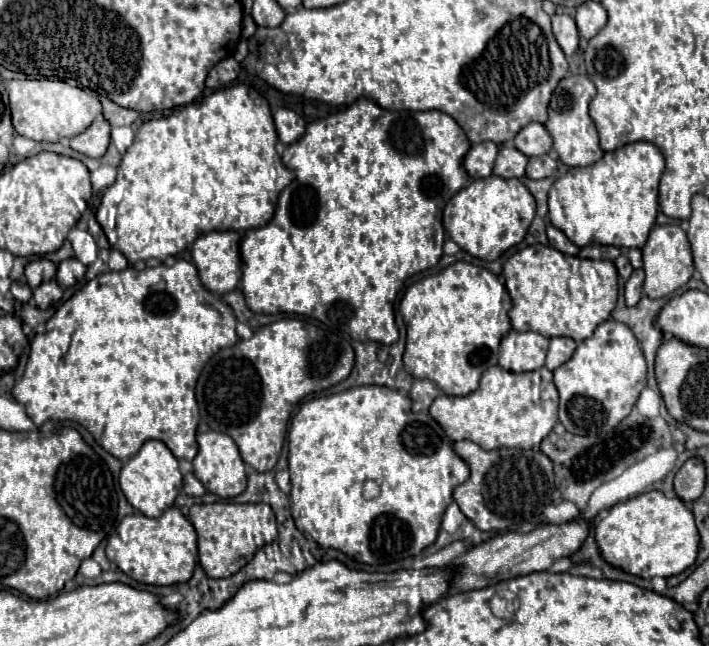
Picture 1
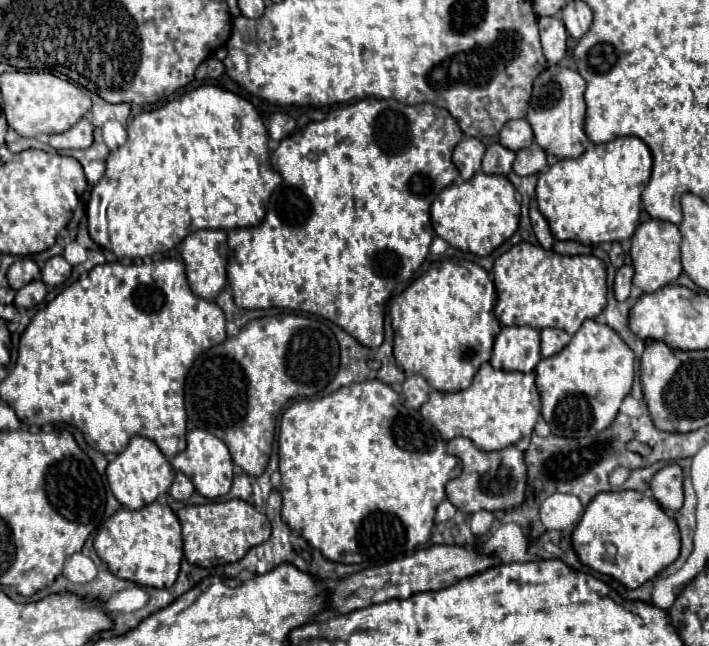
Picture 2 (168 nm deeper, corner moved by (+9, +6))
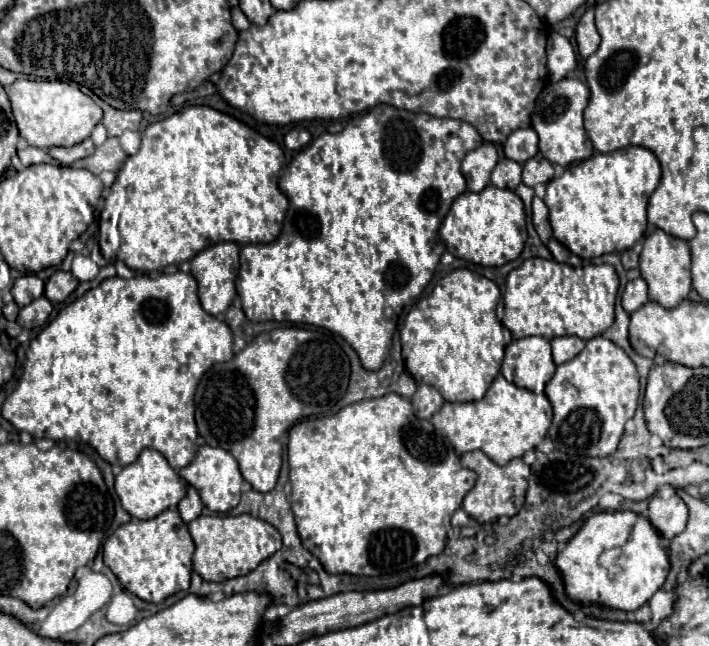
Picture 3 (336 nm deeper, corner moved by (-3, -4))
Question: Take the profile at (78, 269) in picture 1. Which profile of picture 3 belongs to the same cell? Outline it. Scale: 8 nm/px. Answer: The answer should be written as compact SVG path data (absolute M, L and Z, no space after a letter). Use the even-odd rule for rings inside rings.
M58 270L48 278L48 282L44 286L44 296L50 302L62 302L76 290L76 286L78 286L78 280L70 272Z

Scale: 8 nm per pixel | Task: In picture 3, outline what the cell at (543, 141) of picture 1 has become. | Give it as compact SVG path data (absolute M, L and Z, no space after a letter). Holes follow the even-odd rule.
M532 128L514 130L504 144L506 158L510 158L518 164L524 164L532 156L536 156L536 152L538 152L538 136Z

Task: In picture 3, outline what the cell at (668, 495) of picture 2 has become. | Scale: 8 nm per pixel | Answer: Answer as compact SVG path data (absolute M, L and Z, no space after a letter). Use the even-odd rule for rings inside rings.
M676 494L668 500L658 496L650 500L648 520L664 540L672 540L674 536L678 536L686 526L686 518L688 518L688 508Z

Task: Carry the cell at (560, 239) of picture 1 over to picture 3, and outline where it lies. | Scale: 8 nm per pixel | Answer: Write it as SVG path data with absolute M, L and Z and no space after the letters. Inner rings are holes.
M534 196L534 200L532 200L532 224L534 224L540 240L546 244L552 238L552 228L548 222L548 208L538 196Z

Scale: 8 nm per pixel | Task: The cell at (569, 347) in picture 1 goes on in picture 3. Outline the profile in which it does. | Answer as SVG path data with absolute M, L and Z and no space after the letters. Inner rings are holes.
M562 336L562 338L554 338L550 342L552 342L552 360L556 364L572 360L586 346L586 340L582 340L578 336Z

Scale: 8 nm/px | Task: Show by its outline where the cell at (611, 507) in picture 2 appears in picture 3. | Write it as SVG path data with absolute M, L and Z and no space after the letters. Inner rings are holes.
M618 510L618 512L594 512L592 516L588 516L582 528L566 542L564 550L558 552L558 556L554 558L554 566L564 582L566 596L572 602L578 602L582 606L598 604L598 606L630 612L646 604L654 596L654 592L664 584L668 570L670 570L670 560L668 560L668 550L662 548L660 534L652 528L648 518L642 518L636 512ZM610 548L620 548L620 556L614 562L614 566L618 568L616 572L608 572L608 568L604 568L604 564L600 562L600 554Z

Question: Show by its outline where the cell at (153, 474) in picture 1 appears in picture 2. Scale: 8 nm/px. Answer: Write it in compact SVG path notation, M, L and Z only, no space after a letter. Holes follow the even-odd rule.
M134 436L126 446L126 450L120 452L108 464L106 478L120 504L128 506L130 510L140 510L170 490L170 484L174 480L174 468L152 440L144 436Z

